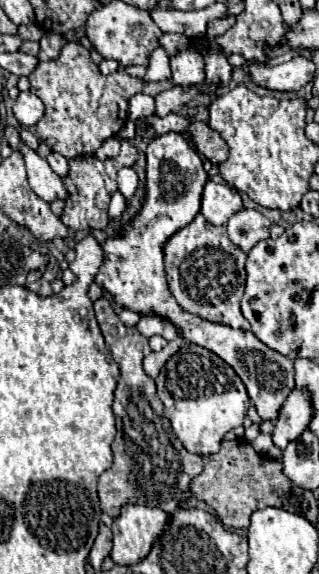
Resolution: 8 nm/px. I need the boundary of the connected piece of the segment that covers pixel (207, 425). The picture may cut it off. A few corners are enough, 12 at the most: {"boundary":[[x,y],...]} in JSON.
{"boundary":[[188,342],[156,378],[188,452],[218,452],[250,408],[246,386]]}

